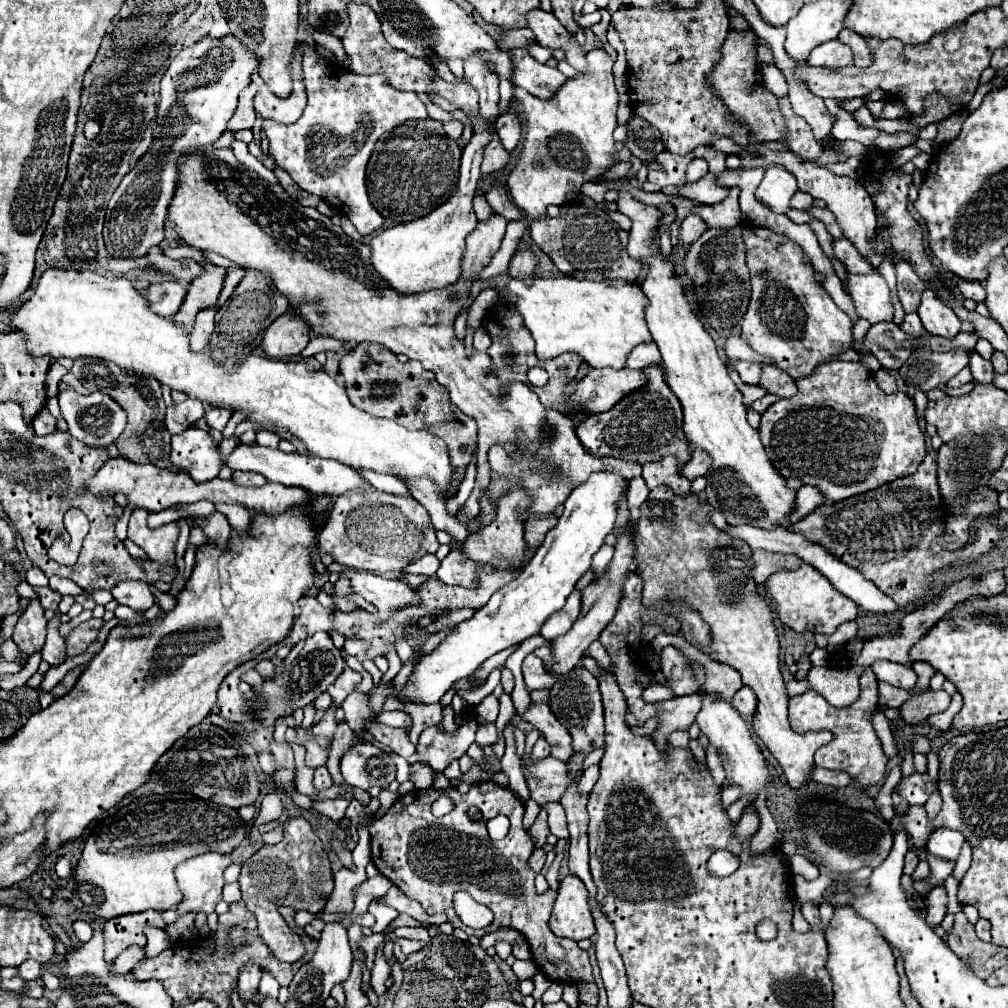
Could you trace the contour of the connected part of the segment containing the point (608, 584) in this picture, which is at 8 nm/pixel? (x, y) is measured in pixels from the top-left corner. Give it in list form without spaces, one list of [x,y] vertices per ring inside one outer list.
[[[619,535],[617,537],[617,545],[615,545],[615,557],[613,557],[613,563],[609,565],[609,571],[595,583],[591,583],[587,589],[583,589],[583,609],[581,609],[581,615],[579,619],[573,623],[573,627],[557,637],[553,641],[553,657],[555,657],[555,663],[553,667],[549,669],[551,673],[567,673],[571,671],[575,665],[579,665],[581,657],[583,657],[583,651],[595,641],[599,639],[599,633],[607,627],[607,623],[613,619],[613,613],[617,609],[617,603],[619,603],[619,597],[621,597],[621,585],[623,585],[623,579],[625,579],[625,573],[631,573],[637,569],[637,561],[633,559],[633,545],[631,545],[631,539],[627,535]]]

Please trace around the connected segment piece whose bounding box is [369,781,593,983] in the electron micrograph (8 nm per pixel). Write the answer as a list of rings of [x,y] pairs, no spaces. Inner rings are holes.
[[[495,781],[475,783],[467,793],[459,793],[455,787],[443,791],[437,789],[415,789],[399,801],[379,819],[369,825],[371,833],[371,861],[393,881],[407,897],[419,901],[429,915],[445,913],[447,921],[453,927],[461,927],[467,935],[485,935],[499,927],[511,927],[525,935],[533,961],[541,973],[557,983],[579,983],[593,981],[589,955],[581,951],[575,941],[561,939],[549,929],[549,915],[555,901],[555,895],[537,895],[535,893],[535,871],[529,867],[529,857],[535,851],[529,831],[523,827],[523,801],[509,789],[501,787]],[[439,797],[449,797],[455,801],[451,813],[445,817],[433,817],[431,805]],[[477,805],[483,813],[483,821],[473,823],[467,819],[465,809]],[[495,815],[507,815],[511,829],[503,841],[493,841],[487,833],[487,821]],[[467,891],[475,901],[487,905],[495,919],[485,929],[469,929],[461,925],[453,911],[453,893]]]

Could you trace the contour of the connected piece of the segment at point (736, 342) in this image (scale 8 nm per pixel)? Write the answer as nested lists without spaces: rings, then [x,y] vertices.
[[[729,335],[729,337],[727,337],[725,351],[727,351],[727,357],[729,357],[729,359],[753,359],[753,361],[771,363],[771,359],[753,353],[753,351],[749,349],[749,345],[747,345],[741,337],[735,337],[735,335]]]

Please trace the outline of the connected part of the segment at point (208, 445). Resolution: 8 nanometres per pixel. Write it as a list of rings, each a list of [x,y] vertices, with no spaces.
[[[187,429],[171,439],[171,461],[187,471],[193,481],[205,483],[217,477],[221,457],[217,455],[217,443],[203,429]]]

